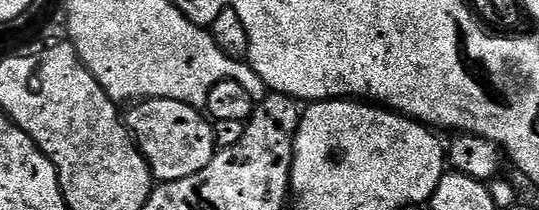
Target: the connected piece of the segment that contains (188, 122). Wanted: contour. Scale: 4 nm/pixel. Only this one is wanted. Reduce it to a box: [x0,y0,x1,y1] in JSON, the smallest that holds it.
[124,98,216,181]

